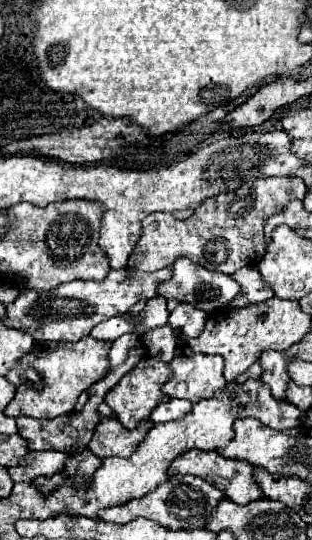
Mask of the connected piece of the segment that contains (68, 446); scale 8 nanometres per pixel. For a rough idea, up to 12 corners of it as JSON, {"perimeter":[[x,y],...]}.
{"perimeter":[[144,349],[90,387],[84,409],[68,419],[18,417],[28,449],[86,449],[102,417],[112,417],[104,395],[136,365]]}

